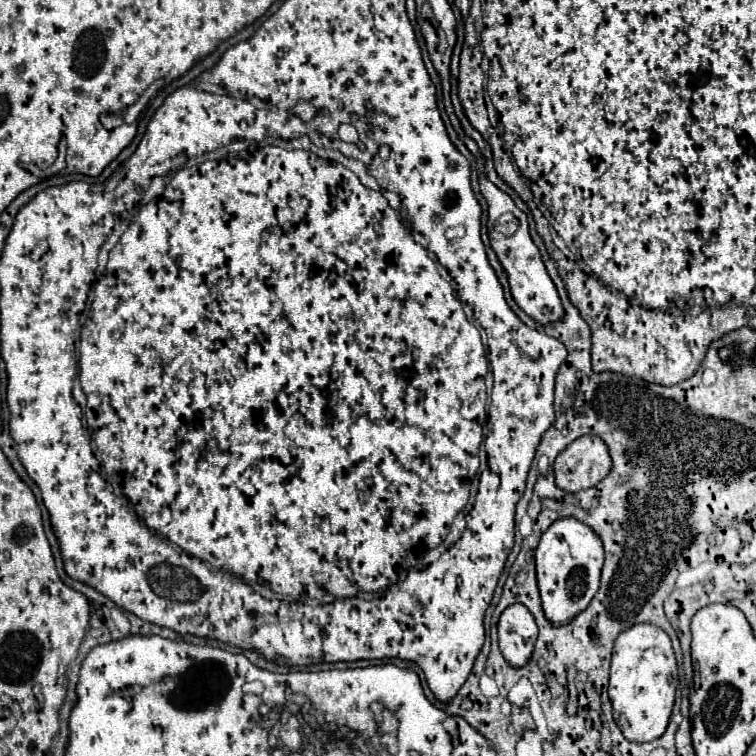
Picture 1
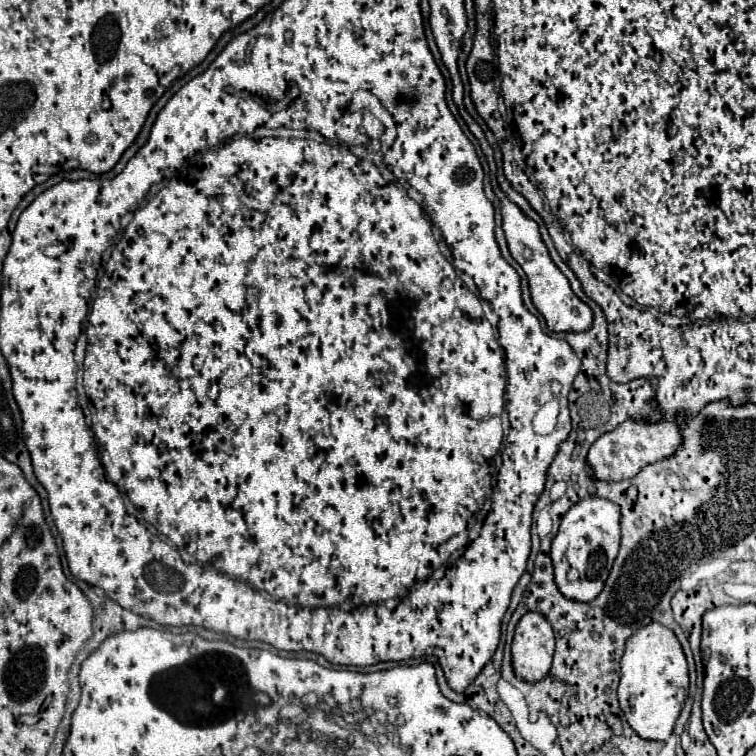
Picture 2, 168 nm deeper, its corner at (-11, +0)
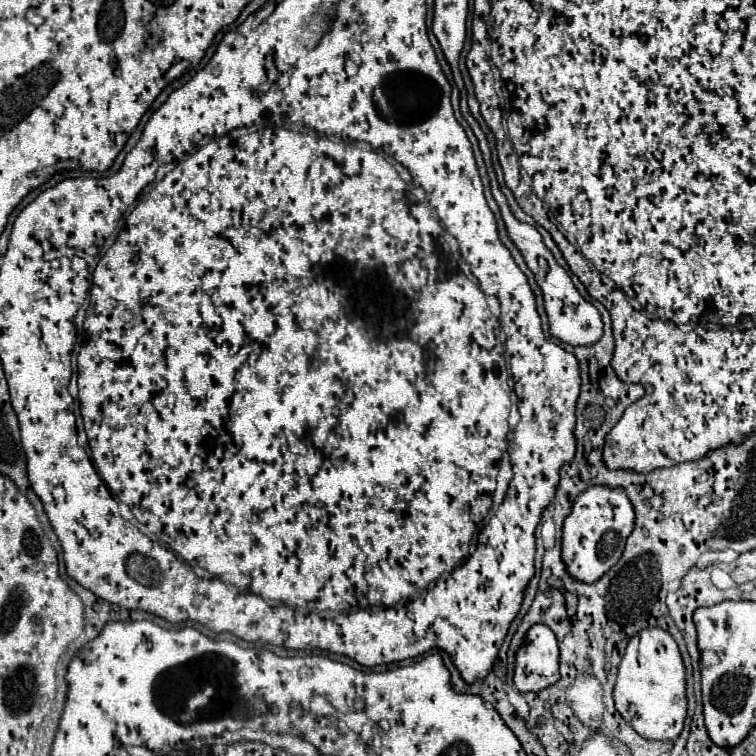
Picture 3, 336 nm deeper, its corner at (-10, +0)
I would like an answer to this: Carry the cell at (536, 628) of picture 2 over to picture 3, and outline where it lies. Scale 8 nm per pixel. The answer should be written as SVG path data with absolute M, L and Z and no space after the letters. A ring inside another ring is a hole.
M536 623L516 651L514 685L518 691L542 691L560 679L558 645L550 627Z

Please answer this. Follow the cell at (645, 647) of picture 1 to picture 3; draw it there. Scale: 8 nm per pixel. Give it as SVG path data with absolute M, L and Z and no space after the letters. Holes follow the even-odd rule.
M650 627L630 639L618 665L614 701L618 713L644 739L674 741L680 735L686 719L686 677L680 649L668 631Z

